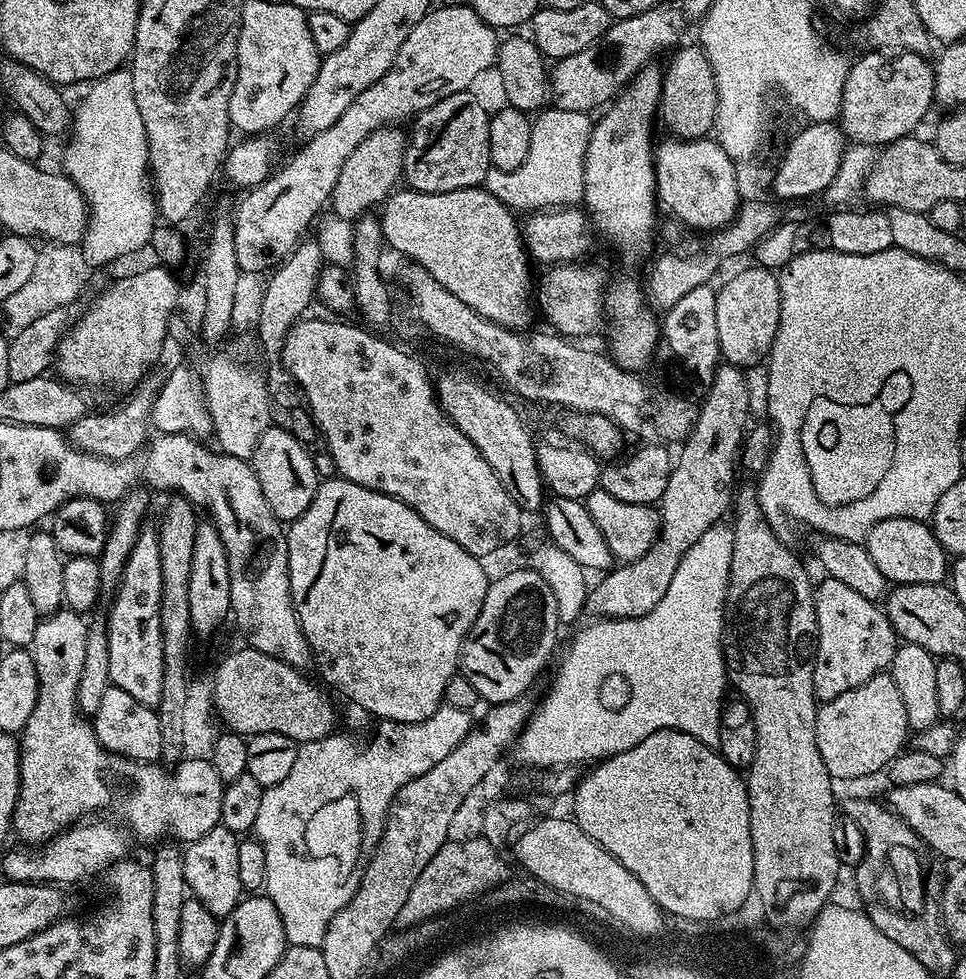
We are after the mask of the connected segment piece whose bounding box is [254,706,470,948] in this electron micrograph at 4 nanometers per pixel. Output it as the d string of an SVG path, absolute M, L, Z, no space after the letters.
M441 706L437 712L430 714L430 718L426 718L417 724L395 724L392 720L380 720L377 723L376 733L373 734L372 740L355 740L352 736L333 734L317 740L303 741L298 747L298 758L294 758L294 770L290 770L290 774L286 774L286 778L282 778L282 782L264 789L262 806L258 809L254 836L255 839L260 841L262 850L266 850L266 878L268 879L266 895L268 899L274 902L274 906L280 912L280 917L284 923L284 933L289 945L320 947L334 914L338 914L338 910L342 910L342 906L346 906L346 902L350 902L350 898L356 893L356 884L352 882L348 884L348 879L351 878L352 871L354 871L353 876L357 871L360 864L360 861L358 862L360 855L362 855L361 858L365 855L364 835L367 834L368 828L373 828L373 830L383 828L384 819L388 817L388 807L397 790L406 782L418 778L418 774L426 774L426 770L430 770L430 766L442 762L442 758L446 758L446 754L450 754L450 750L454 750L454 746L461 744L470 727L468 719L470 719L470 716L467 712L457 708Z

